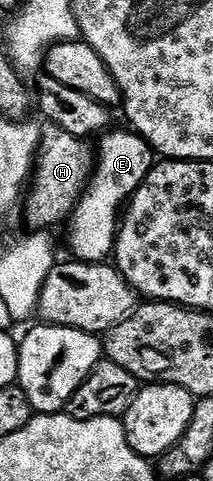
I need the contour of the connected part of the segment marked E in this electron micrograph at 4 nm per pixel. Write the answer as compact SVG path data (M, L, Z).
M127 132L116 135L108 133L99 138L98 148L94 153L96 172L89 182L88 189L81 194L76 211L70 218L72 230L68 233L68 241L72 244L71 256L77 261L104 263L113 256L116 234L122 224L122 210L154 167L152 146L139 133Z

